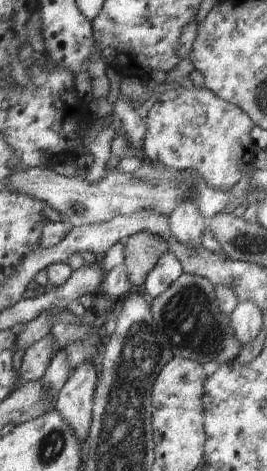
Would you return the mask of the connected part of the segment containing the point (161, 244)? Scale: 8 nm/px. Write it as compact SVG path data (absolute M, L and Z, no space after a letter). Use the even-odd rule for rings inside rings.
M147 232L133 234L125 241L126 274L134 290L140 290L147 274L158 264L159 258L168 252L164 238Z

